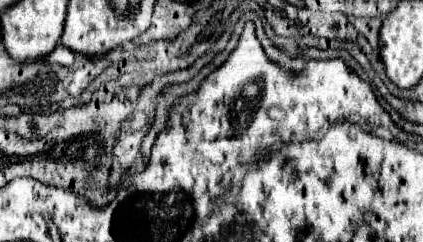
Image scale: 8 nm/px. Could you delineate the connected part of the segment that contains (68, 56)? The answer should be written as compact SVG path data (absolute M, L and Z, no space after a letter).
M58 44L58 48L48 56L50 64L60 64L60 66L72 66L74 60L76 60L76 54L62 44Z

